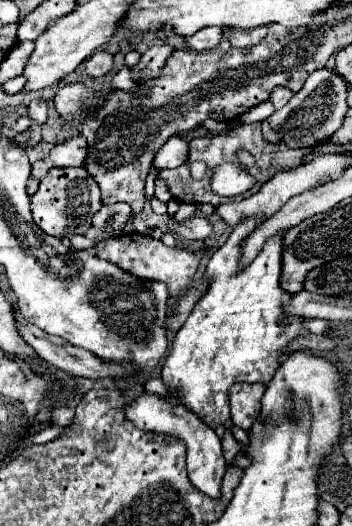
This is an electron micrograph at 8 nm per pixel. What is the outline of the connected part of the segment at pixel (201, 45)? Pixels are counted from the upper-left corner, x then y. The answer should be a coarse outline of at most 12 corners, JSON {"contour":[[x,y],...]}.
{"contour":[[204,27],[186,43],[194,51],[210,51],[222,43],[220,27]]}

